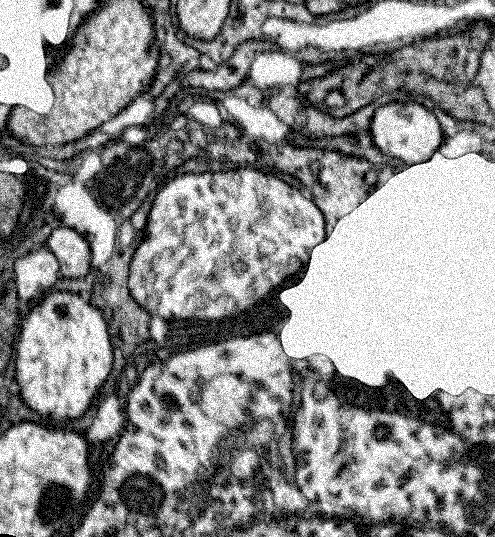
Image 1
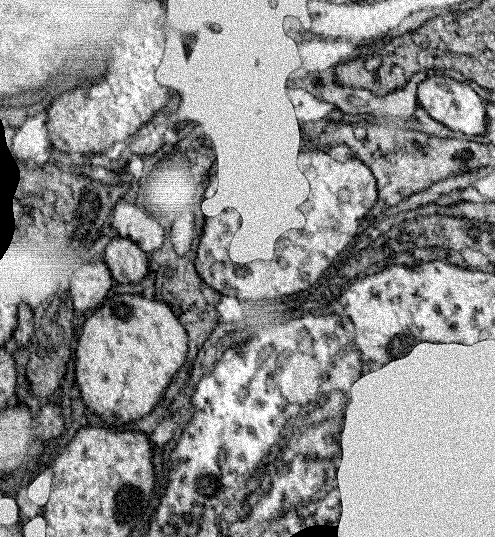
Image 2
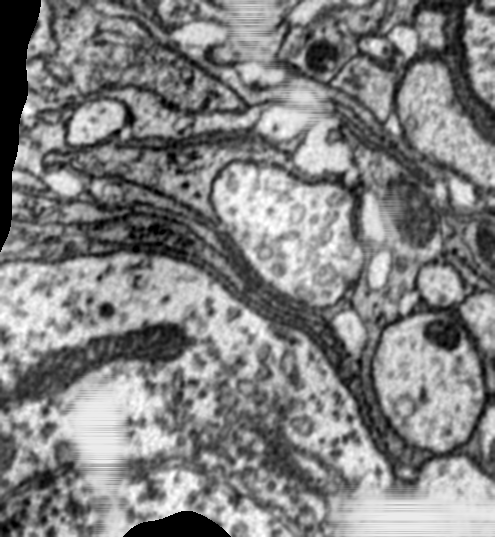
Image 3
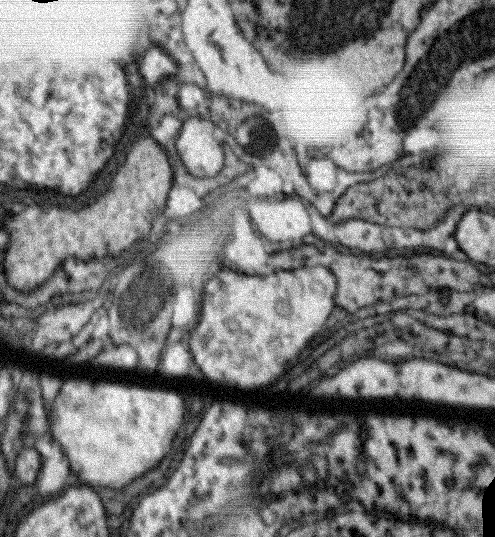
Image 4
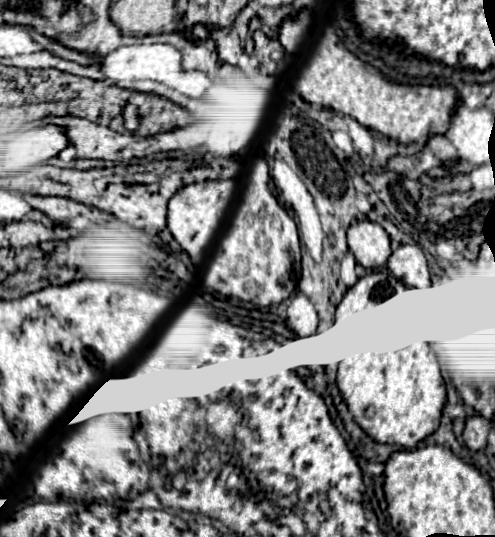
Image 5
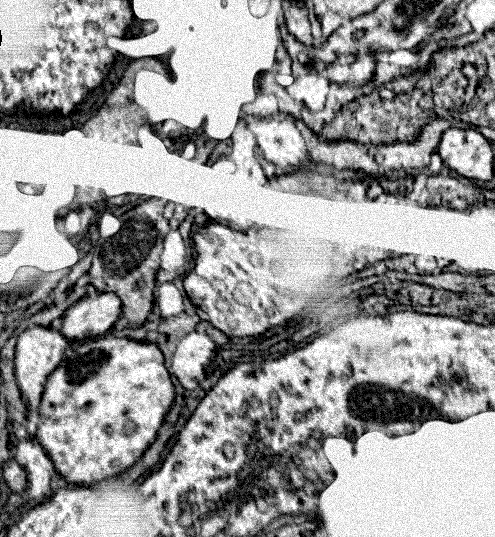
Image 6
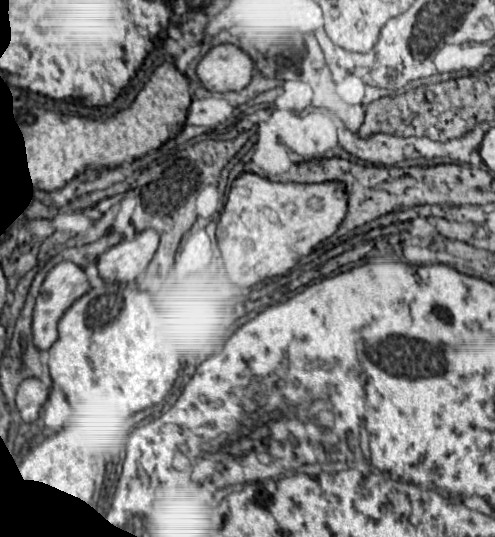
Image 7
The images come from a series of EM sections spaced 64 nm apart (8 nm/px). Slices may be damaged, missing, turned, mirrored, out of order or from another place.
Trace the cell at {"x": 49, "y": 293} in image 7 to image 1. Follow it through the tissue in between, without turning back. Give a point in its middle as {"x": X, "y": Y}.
{"x": 34, "y": 274}

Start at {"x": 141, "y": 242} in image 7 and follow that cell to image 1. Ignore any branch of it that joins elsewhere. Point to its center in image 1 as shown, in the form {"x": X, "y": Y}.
{"x": 74, "y": 254}

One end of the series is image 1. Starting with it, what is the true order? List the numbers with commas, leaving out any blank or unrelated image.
1, 2, 5, 3, 6, 4, 7

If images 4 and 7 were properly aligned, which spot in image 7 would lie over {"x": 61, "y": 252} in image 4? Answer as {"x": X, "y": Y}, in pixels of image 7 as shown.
{"x": 84, "y": 151}

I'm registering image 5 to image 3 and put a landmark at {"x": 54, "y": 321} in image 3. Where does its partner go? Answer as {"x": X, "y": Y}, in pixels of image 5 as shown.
{"x": 39, "y": 375}

